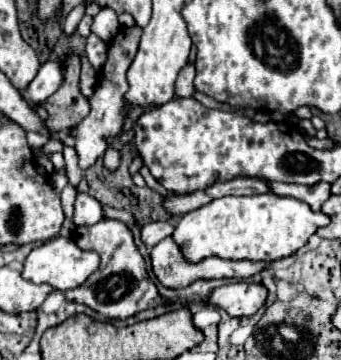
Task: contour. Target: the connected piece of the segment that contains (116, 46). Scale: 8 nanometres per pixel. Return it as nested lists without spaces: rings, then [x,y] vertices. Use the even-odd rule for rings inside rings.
[[[135,25],[131,29],[127,29],[127,27],[121,29],[109,45],[107,63],[103,65],[103,69],[99,73],[99,81],[93,91],[93,97],[89,97],[91,113],[77,127],[75,151],[79,157],[81,169],[91,167],[97,161],[97,157],[101,157],[101,153],[105,153],[105,141],[101,141],[101,137],[113,137],[113,133],[121,131],[121,109],[125,109],[125,89],[129,89],[129,83],[125,81],[125,73],[127,73],[129,65],[133,63],[139,39],[141,39],[141,27]]]

